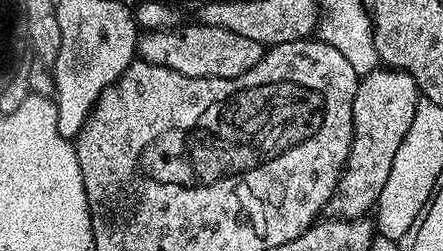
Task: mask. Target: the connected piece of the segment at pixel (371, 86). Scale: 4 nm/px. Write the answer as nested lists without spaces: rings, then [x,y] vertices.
[[[378,67],[358,80],[349,158],[327,206],[334,218],[365,217],[368,209],[370,212],[376,206],[387,183],[387,175],[391,175],[395,154],[399,152],[407,131],[411,131],[411,119],[415,119],[418,100],[419,90],[415,79],[401,69]]]

